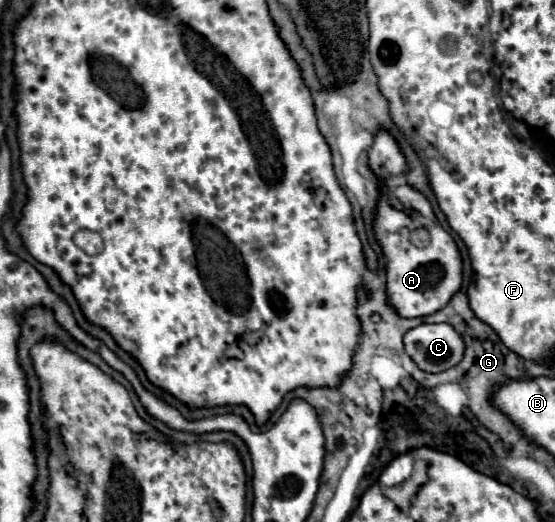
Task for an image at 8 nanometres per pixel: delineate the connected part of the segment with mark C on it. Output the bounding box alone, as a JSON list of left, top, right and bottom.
[404,324,464,372]

